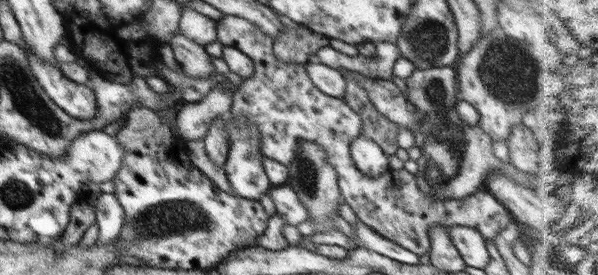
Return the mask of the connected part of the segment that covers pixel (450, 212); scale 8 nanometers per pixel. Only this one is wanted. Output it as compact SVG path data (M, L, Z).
M240 16L216 18L217 41L224 46L237 46L254 62L255 70L232 94L229 110L237 119L249 119L260 130L259 152L280 164L291 165L301 143L315 143L323 148L327 163L335 169L340 196L353 209L355 216L373 231L395 244L422 255L430 250L429 230L433 226L467 226L477 229L485 240L494 240L511 221L505 205L491 193L477 191L461 199L434 200L425 197L413 182L399 182L391 170L379 177L362 174L353 162L349 147L362 134L362 118L343 98L335 98L319 90L310 79L307 67L281 62L272 49L274 37L261 32L252 22Z

